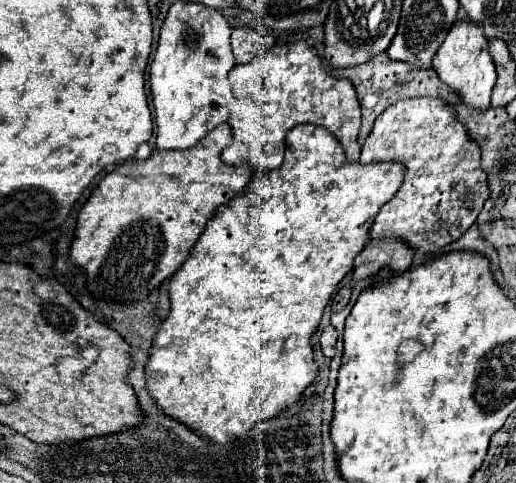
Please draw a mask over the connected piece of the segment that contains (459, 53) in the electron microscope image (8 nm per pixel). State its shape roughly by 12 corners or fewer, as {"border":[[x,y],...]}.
{"border":[[455,22],[433,56],[463,104],[487,108],[497,80],[481,24]]}

